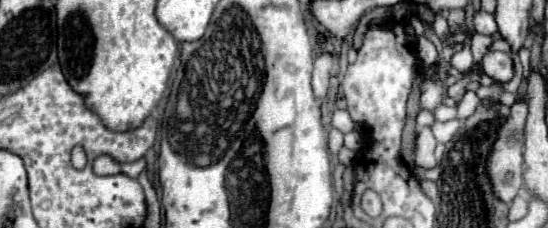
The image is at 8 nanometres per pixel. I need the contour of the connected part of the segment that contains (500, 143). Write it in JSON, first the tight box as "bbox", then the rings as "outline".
{"bbox":[488,99,528,203],"outline":[[[516,99],[516,103],[510,107],[510,115],[502,117],[500,127],[496,131],[496,143],[492,143],[492,155],[488,155],[488,177],[492,179],[492,193],[504,203],[510,203],[522,187],[522,173],[524,173],[522,147],[524,147],[526,115],[528,115],[526,101]]]}

